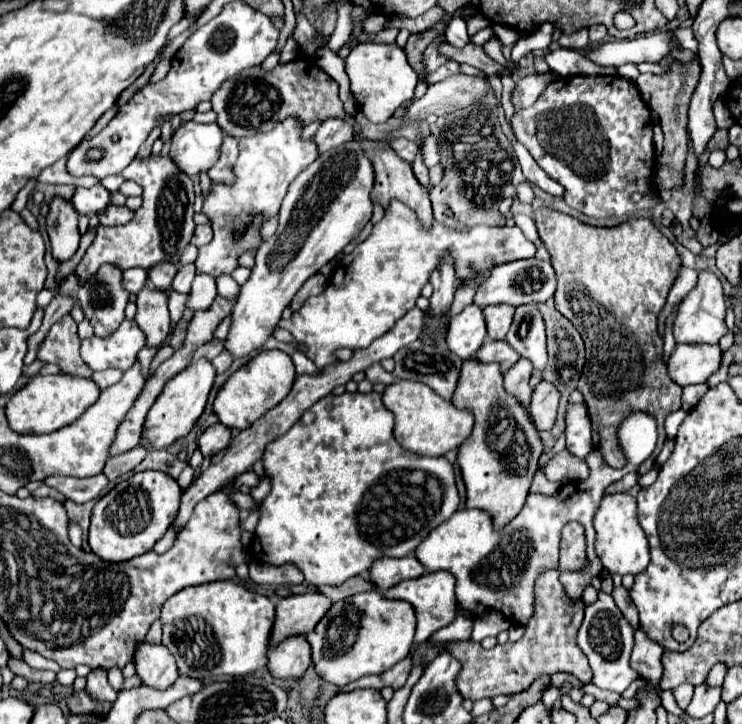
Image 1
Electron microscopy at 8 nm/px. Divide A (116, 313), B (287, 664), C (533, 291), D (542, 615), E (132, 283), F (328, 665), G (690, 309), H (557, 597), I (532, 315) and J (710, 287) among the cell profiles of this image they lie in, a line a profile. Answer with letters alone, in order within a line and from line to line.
A
B
C
D H
E
F
G J
I

